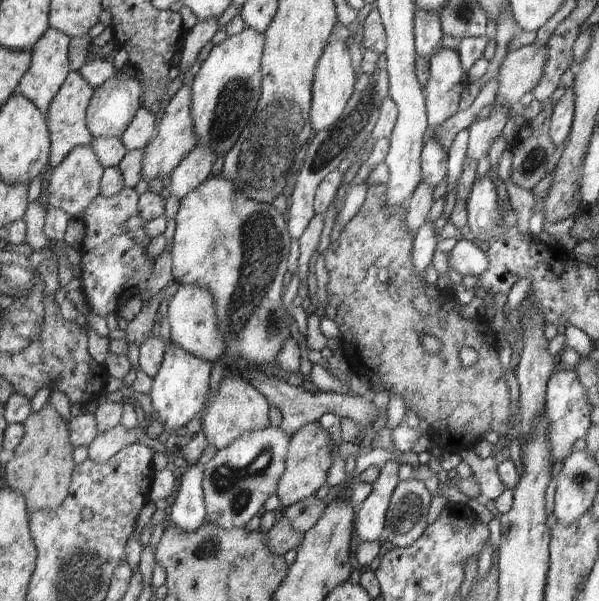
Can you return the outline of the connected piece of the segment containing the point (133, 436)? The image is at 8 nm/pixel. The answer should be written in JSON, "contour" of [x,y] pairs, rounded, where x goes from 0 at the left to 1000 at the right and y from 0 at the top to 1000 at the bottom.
{"contour":[[[204,707],[177,717],[177,720],[164,720],[162,727],[150,737],[147,747],[147,764],[157,767],[157,770],[177,770],[180,764],[185,764],[200,747],[209,742],[234,737],[244,740],[257,752],[264,750],[270,740],[264,740],[260,732],[250,730],[245,725],[242,715],[227,714],[207,714]]]}

